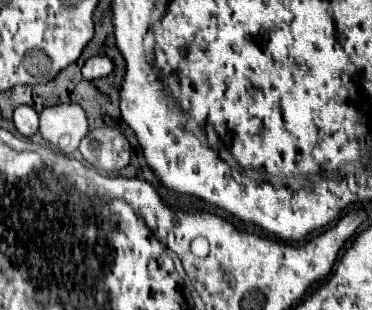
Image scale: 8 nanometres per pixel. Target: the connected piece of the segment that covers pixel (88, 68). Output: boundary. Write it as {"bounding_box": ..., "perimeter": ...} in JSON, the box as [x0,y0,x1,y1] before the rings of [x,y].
{"bounding_box":[83,56,115,80],"perimeter":[[[93,56],[85,62],[83,66],[83,78],[85,80],[95,80],[95,78],[105,78],[115,70],[115,64],[107,56]]]}

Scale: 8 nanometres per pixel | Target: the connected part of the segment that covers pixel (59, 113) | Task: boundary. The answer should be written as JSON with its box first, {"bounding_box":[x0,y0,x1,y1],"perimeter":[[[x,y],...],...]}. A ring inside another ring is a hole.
{"bounding_box":[41,104,87,154],"perimeter":[[[79,104],[51,106],[41,112],[41,136],[59,152],[71,154],[77,150],[79,140],[87,136],[87,116]]]}

